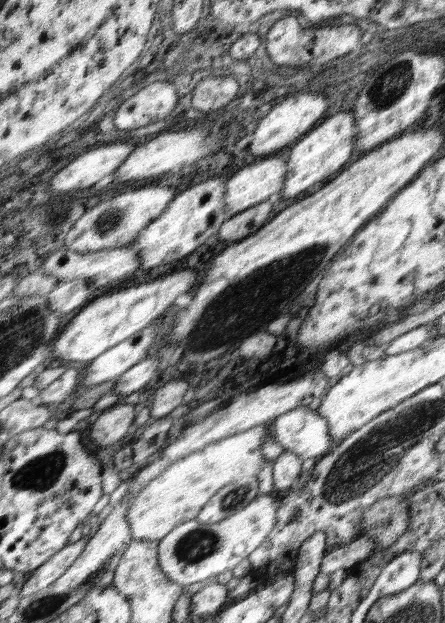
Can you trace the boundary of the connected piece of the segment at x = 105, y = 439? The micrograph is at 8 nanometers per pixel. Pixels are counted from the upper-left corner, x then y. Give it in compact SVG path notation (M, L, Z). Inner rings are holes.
M117 404L104 411L95 422L90 439L94 439L96 446L112 448L120 440L124 440L135 425L136 417L141 406L132 404Z

